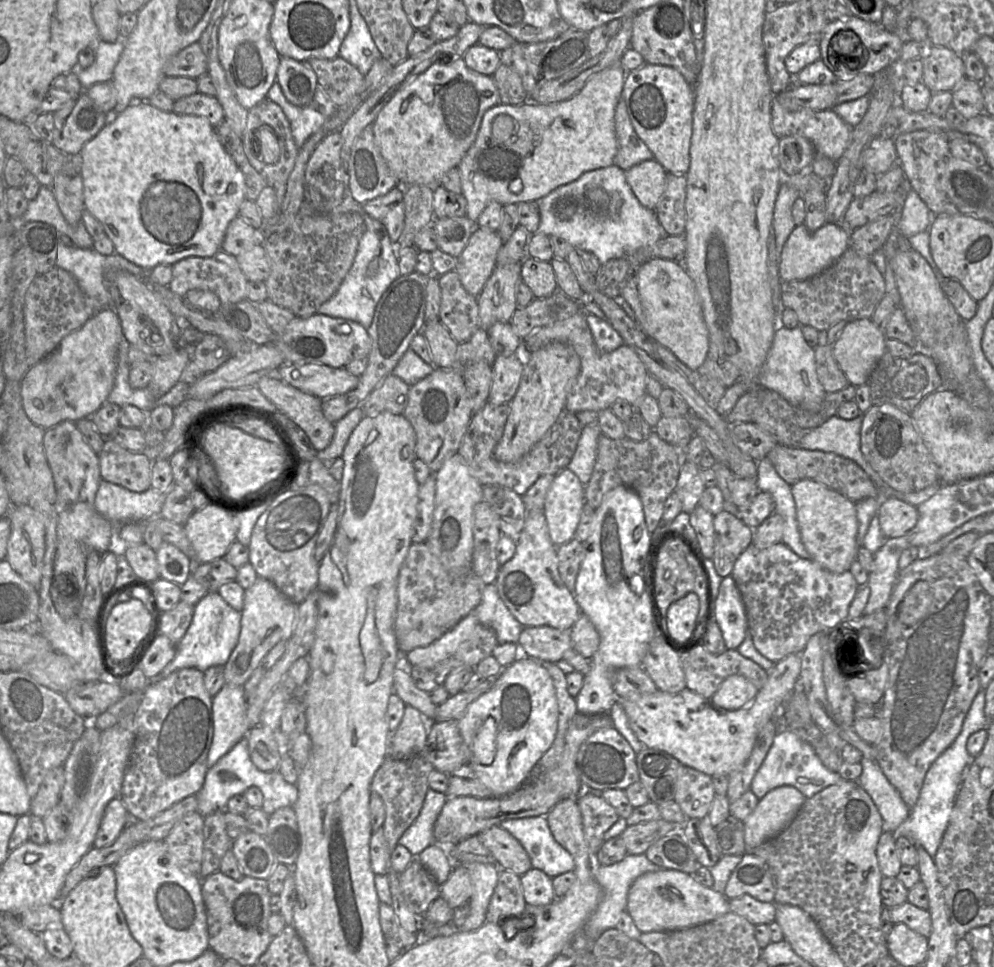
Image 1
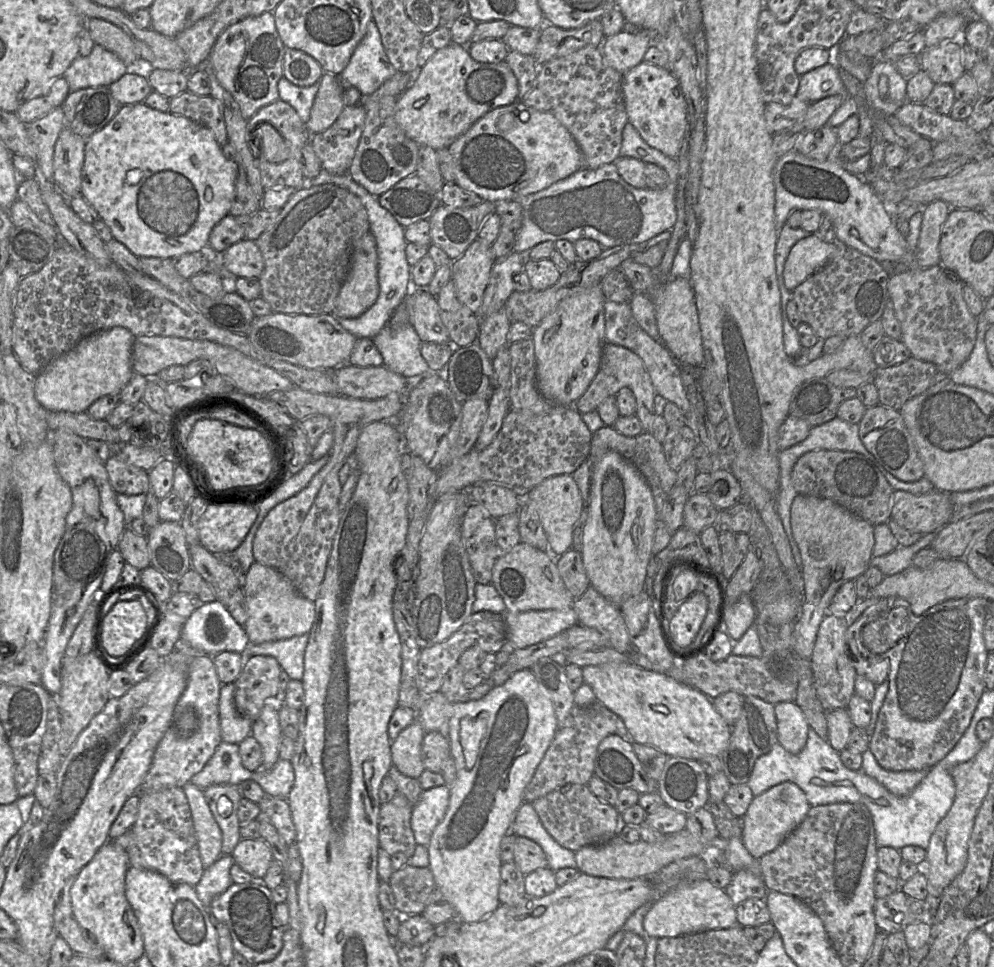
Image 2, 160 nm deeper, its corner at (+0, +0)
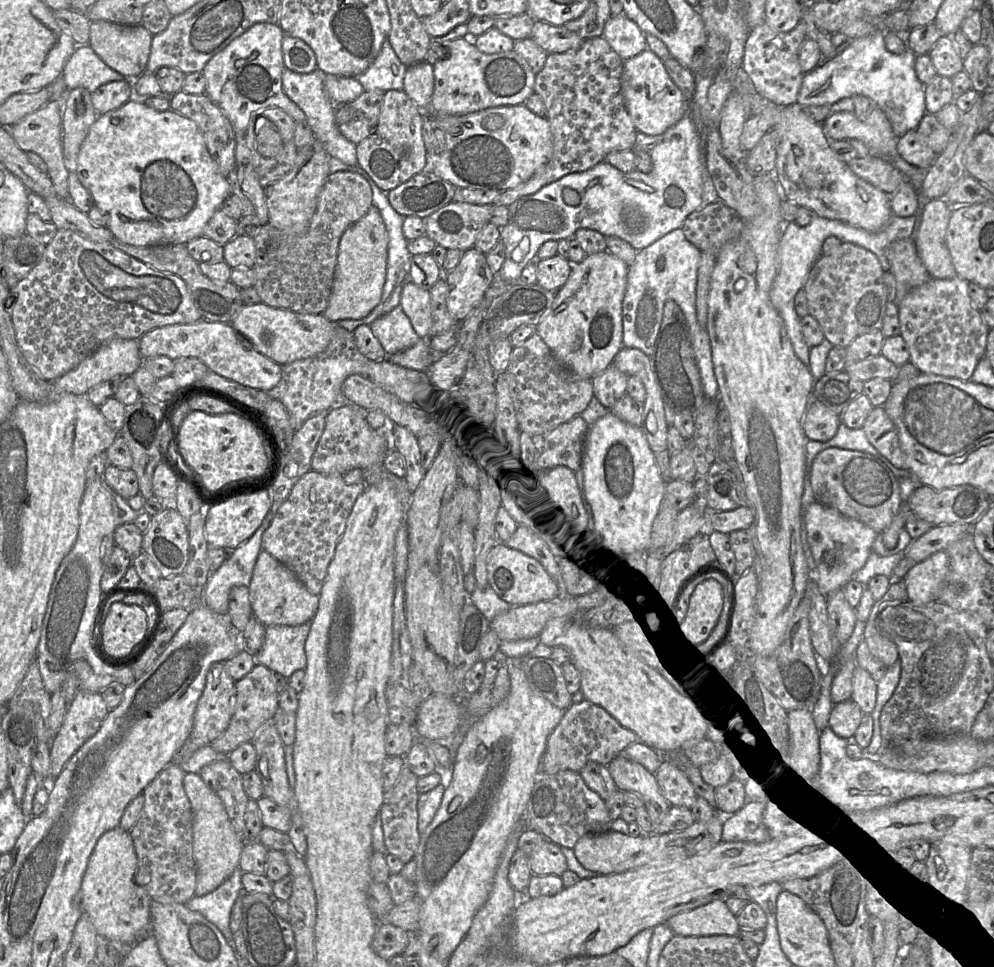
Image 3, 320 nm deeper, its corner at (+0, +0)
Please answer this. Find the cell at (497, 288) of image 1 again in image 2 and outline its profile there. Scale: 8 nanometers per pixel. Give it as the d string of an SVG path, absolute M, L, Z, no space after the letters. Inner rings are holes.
M503 308L481 319L478 344L491 360L501 348L509 345L507 334L511 324Z

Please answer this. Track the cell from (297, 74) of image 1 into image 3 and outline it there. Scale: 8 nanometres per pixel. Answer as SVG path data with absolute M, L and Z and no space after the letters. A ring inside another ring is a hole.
M284 35L282 53L285 68L296 73L311 73L317 68L317 60L311 47L299 38Z

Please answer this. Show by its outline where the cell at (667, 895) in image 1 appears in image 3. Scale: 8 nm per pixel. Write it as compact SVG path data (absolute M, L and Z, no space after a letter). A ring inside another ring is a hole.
M717 899L696 909L681 912L667 921L677 936L710 935L739 936L737 915L727 906L726 899Z

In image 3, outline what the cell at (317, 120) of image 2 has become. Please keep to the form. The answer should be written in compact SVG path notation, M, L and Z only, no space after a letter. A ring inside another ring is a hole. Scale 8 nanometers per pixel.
M257 23L215 54L205 65L205 94L229 119L235 135L245 135L253 113L266 108L281 108L294 121L304 122L304 112L284 93L282 73L285 68L282 41L285 33L278 24Z

